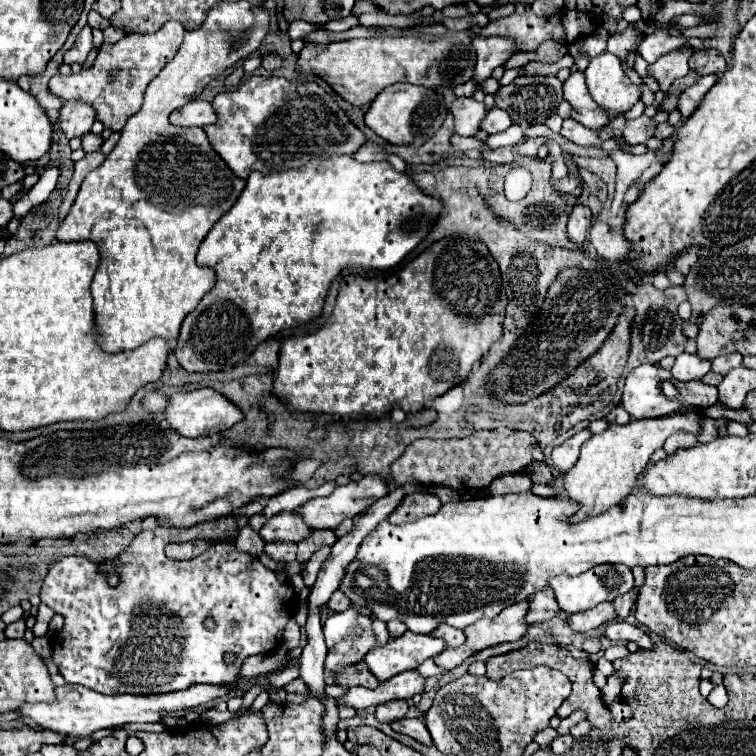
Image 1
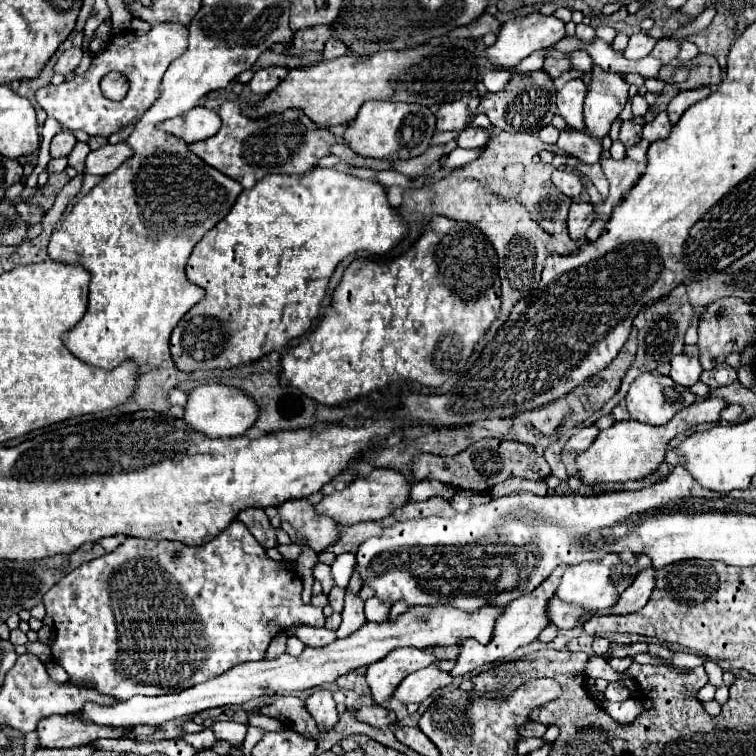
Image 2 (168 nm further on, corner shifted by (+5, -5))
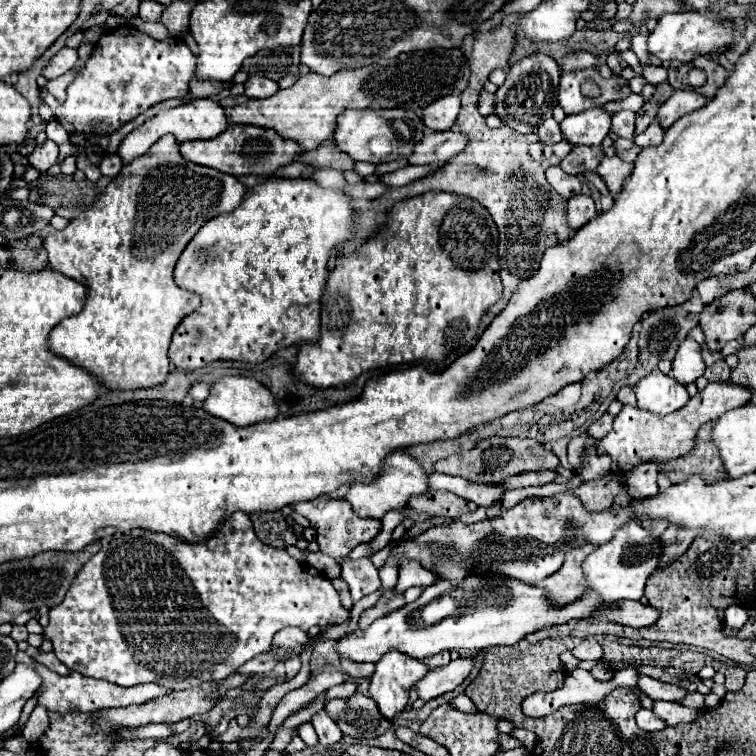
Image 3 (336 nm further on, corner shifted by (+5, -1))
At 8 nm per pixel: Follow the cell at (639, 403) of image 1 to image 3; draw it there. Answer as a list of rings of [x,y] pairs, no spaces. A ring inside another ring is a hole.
[[[652,371],[650,375],[642,377],[634,387],[634,393],[642,411],[650,411],[662,417],[678,411],[690,399],[684,385],[660,371]]]

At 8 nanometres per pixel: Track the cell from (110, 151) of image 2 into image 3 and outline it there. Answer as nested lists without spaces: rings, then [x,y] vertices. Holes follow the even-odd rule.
[[[196,99],[192,103],[184,103],[184,105],[174,107],[174,109],[160,111],[158,115],[148,119],[142,127],[134,129],[132,133],[128,133],[122,139],[116,155],[122,159],[122,163],[130,163],[134,157],[144,155],[166,133],[172,133],[178,143],[184,143],[184,141],[194,141],[194,139],[214,139],[226,127],[228,127],[228,119],[224,115],[224,109],[216,101],[212,101],[212,99]]]

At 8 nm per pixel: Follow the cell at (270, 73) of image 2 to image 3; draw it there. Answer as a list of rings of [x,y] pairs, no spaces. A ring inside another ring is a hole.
[[[250,75],[246,81],[244,93],[252,99],[264,99],[264,97],[270,97],[272,93],[276,93],[278,89],[280,89],[278,81],[272,81],[272,79],[260,77],[260,75]]]

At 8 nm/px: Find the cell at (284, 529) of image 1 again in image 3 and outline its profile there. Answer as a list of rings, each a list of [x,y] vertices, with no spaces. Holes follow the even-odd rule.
[[[326,495],[316,497],[316,499],[312,499],[312,501],[300,501],[300,503],[296,503],[296,505],[294,505],[294,511],[300,513],[302,517],[306,517],[306,519],[314,525],[314,529],[318,531],[320,551],[322,551],[324,555],[334,557],[334,559],[342,559],[342,557],[346,557],[356,545],[372,541],[372,539],[378,535],[378,531],[382,529],[382,523],[380,523],[380,521],[362,519],[362,517],[358,517],[358,515],[352,511],[352,507],[346,505],[346,501],[342,501],[342,499],[336,501],[336,499],[330,499],[330,497],[326,497]]]

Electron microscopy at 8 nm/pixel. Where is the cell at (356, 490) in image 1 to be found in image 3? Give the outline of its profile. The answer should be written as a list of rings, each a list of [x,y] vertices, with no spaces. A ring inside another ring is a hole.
[[[396,451],[396,453],[386,457],[386,463],[388,463],[388,467],[386,467],[380,481],[372,481],[368,485],[366,483],[352,483],[350,485],[344,499],[352,505],[352,511],[356,515],[370,517],[370,519],[382,519],[388,511],[402,511],[412,495],[420,495],[420,493],[424,493],[428,489],[426,471],[410,455]]]

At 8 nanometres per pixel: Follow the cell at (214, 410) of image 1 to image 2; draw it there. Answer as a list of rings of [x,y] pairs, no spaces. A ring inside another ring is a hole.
[[[222,383],[200,385],[200,387],[192,389],[188,395],[186,413],[184,413],[184,421],[192,429],[196,429],[208,437],[244,435],[256,423],[256,417],[258,417],[258,413],[256,413],[256,403],[252,401],[252,397],[248,397],[248,393],[244,393],[242,389],[228,387]]]

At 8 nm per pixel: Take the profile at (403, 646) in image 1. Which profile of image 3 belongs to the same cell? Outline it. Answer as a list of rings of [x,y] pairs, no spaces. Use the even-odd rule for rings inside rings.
[[[400,651],[386,653],[378,663],[370,679],[370,697],[376,701],[380,713],[392,719],[408,703],[408,691],[418,677],[428,671],[420,659],[408,657]]]

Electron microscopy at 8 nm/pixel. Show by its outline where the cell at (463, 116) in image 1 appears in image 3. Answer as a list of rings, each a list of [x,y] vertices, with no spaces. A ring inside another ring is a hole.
[[[448,95],[444,99],[436,99],[424,109],[424,125],[434,131],[448,131],[460,113],[460,97]]]

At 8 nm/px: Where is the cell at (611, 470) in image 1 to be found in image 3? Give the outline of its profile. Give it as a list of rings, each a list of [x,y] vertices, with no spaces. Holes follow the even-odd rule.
[[[708,383],[704,391],[700,391],[696,397],[692,397],[686,403],[686,407],[666,417],[656,417],[648,411],[640,411],[638,407],[624,405],[620,415],[614,417],[614,429],[596,443],[596,453],[610,455],[612,471],[630,471],[642,463],[652,463],[652,461],[660,463],[660,461],[676,459],[694,447],[694,435],[702,423],[716,421],[730,409],[746,405],[750,395],[752,395],[750,389],[742,385]]]

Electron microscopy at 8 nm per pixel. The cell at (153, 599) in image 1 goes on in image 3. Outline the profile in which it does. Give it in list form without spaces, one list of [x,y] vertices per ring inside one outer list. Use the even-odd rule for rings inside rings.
[[[236,511],[232,517],[228,517],[222,523],[220,533],[216,531],[210,539],[206,539],[202,543],[184,543],[184,541],[174,539],[174,537],[170,537],[166,533],[152,533],[152,531],[146,531],[146,529],[132,529],[130,533],[114,537],[106,549],[100,549],[76,573],[70,589],[64,595],[64,601],[50,609],[50,623],[44,629],[44,635],[52,641],[54,655],[72,671],[78,671],[78,673],[82,673],[86,677],[104,679],[104,681],[110,681],[110,683],[120,685],[120,687],[156,683],[156,685],[164,687],[170,693],[170,691],[192,689],[192,687],[198,687],[200,683],[206,683],[206,681],[222,681],[222,679],[234,675],[238,671],[238,667],[242,667],[246,661],[250,661],[258,653],[268,651],[268,647],[272,645],[272,637],[280,629],[284,629],[288,625],[294,625],[294,627],[300,627],[300,629],[308,631],[312,625],[324,627],[328,623],[340,623],[346,617],[348,617],[348,611],[340,605],[338,593],[332,587],[330,579],[320,577],[320,575],[310,575],[308,569],[302,567],[302,563],[298,563],[294,557],[290,557],[284,549],[276,549],[276,547],[270,547],[270,545],[262,543],[254,535],[250,517],[246,513],[242,513],[242,511]]]

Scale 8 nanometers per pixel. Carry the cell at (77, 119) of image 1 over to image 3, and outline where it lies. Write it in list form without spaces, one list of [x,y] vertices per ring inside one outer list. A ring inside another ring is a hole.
[[[46,141],[44,145],[40,145],[30,157],[30,165],[36,167],[40,173],[46,173],[54,163],[58,163],[58,157],[60,157],[60,147],[54,143],[54,141]]]

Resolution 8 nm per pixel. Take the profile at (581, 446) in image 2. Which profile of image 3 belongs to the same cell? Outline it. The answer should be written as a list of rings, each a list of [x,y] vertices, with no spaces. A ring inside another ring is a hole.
[[[606,413],[606,415],[602,415],[596,423],[592,423],[592,425],[588,427],[588,435],[598,441],[598,439],[602,439],[610,429],[612,429],[612,415]]]

